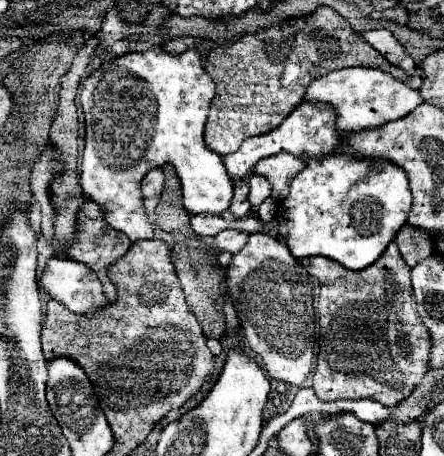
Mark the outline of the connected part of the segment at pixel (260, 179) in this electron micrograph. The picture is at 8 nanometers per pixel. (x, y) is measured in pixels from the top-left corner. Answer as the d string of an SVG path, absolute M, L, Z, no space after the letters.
M253 175L249 179L249 203L253 207L259 207L269 195L271 195L269 181L263 175Z

